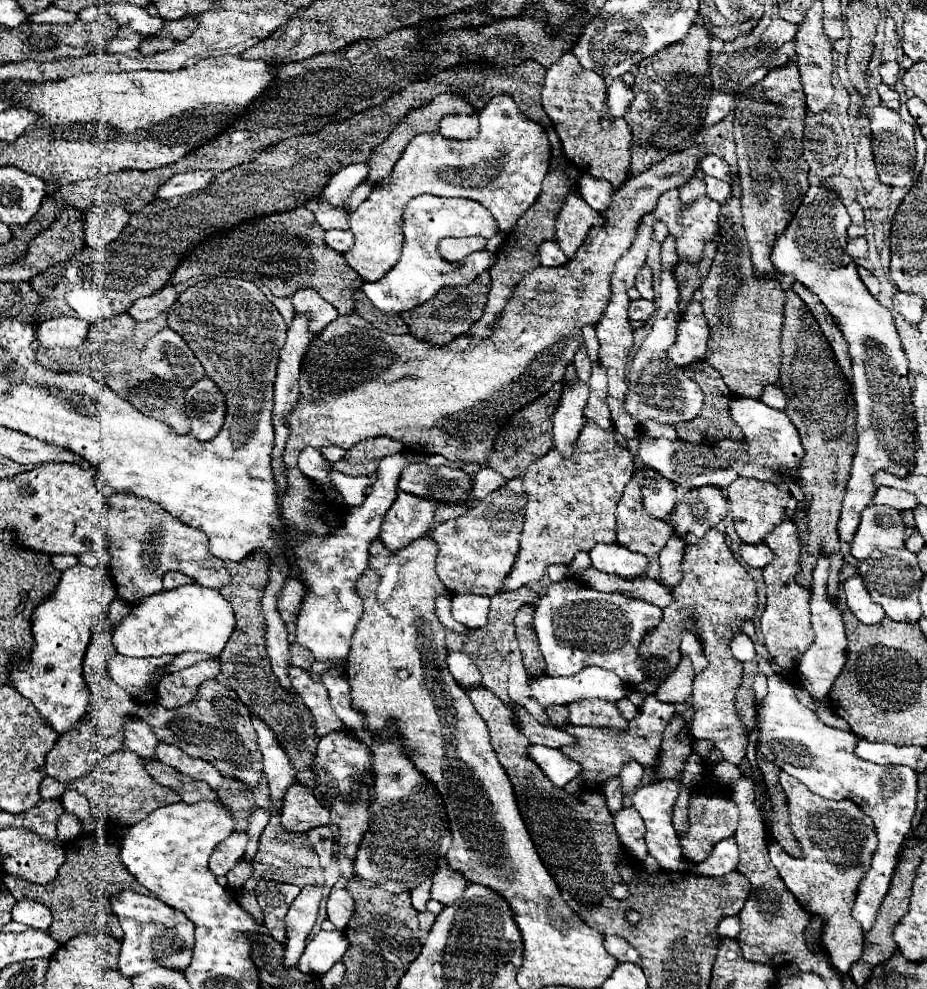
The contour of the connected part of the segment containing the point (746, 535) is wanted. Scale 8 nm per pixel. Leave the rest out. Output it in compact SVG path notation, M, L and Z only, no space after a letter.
M738 477L726 489L726 497L730 501L730 511L732 511L732 517L734 517L736 533L744 543L750 543L750 545L764 543L766 535L770 535L782 521L788 519L786 505L788 505L788 499L790 499L790 489L788 489L786 483L774 485L772 481Z

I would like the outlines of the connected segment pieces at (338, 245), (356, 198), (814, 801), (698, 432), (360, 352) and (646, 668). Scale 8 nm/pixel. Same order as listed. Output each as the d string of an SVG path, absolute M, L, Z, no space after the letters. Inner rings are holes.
M328 231L326 233L326 243L334 251L346 253L354 245L354 235L352 235L352 231Z
M360 183L354 191L352 191L352 195L350 195L350 199L348 199L348 203L346 203L346 209L352 213L368 195L370 195L370 185L366 185L366 183Z
M780 771L780 785L784 787L788 797L790 827L796 839L800 841L804 857L794 859L779 843L768 843L769 857L776 865L780 877L784 879L786 887L798 899L798 903L808 913L822 917L824 921L822 943L836 969L842 973L848 973L854 959L862 955L862 943L864 943L862 927L850 913L856 901L858 885L864 879L870 867L872 855L878 847L874 821L854 801L824 799L812 793L808 787L804 787L804 783L800 783L796 777L784 771ZM824 819L830 819L830 821L824 823Z
M698 361L698 363L692 363L688 367L682 369L688 377L692 377L702 393L704 393L704 405L702 405L702 411L698 417L694 417L692 421L686 421L686 423L680 423L676 425L676 433L682 441L690 441L690 443L696 443L696 445L708 445L708 443L718 443L722 439L732 439L732 441L744 441L744 433L740 431L740 427L736 425L736 421L732 421L732 415L730 415L730 401L732 401L732 395L728 391L728 387L724 385L720 373L706 365L704 361Z
M694 145L692 149L670 155L668 159L656 163L656 167L636 175L636 179L628 179L628 183L616 189L612 193L610 205L600 213L606 223L594 225L588 231L584 243L578 247L576 255L568 259L568 263L560 267L540 265L528 271L514 287L512 299L508 299L506 307L498 313L498 321L492 325L492 335L488 339L480 335L460 335L446 345L436 345L412 335L388 335L358 315L338 317L322 333L318 333L302 359L302 399L288 417L290 437L284 449L284 463L288 469L290 489L282 501L282 517L288 533L292 535L290 539L296 541L302 535L326 537L330 531L326 523L320 523L318 515L312 513L312 501L322 501L324 493L314 487L314 483L296 467L298 453L304 447L336 445L350 449L362 439L390 437L400 441L408 453L438 453L452 461L472 459L472 463L482 465L488 459L488 451L494 447L494 439L502 423L520 407L544 395L554 383L564 379L568 365L582 347L582 327L598 325L610 303L610 277L618 259L632 247L636 239L636 227L640 225L642 217L656 209L658 197L664 191L678 189L680 185L688 183L706 155L706 145Z
M576 579L550 583L534 614L534 629L546 662L545 672L550 677L568 677L580 673L584 667L596 665L616 673L630 687L636 687L650 677L664 681L670 675L666 661L656 657L644 659L640 655L642 639L660 623L660 619L662 609L646 601L598 593Z

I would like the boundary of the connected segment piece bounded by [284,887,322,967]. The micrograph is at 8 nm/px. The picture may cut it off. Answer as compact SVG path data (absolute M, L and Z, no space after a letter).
M304 887L300 895L292 901L286 913L286 945L284 945L284 967L298 963L310 929L316 923L318 905L322 899L320 887Z

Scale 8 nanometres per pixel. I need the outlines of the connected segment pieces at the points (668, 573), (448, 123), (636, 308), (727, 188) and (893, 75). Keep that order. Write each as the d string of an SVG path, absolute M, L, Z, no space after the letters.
M672 535L672 539L668 539L666 547L660 551L660 577L658 583L664 587L674 587L680 581L680 559L684 557L684 549L686 545Z
M446 115L440 121L440 135L456 141L474 139L478 135L478 115Z
M636 299L636 301L630 301L630 309L628 309L628 315L632 321L648 321L650 315L654 313L654 303L652 301L646 301L646 299Z
M704 177L706 183L706 195L718 203L726 203L732 199L732 185L728 181L720 181L714 177Z
M886 61L880 65L880 77L888 87L894 87L900 75L900 65L896 61Z

